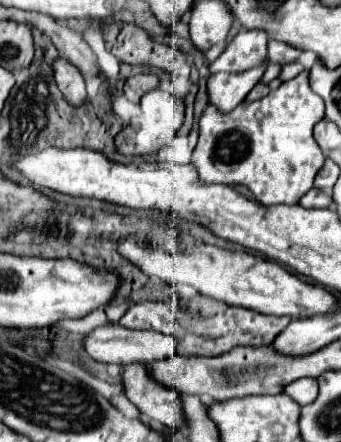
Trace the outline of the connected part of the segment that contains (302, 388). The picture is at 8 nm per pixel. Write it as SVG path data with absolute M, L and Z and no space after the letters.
M299 378L291 384L287 384L283 388L283 394L287 394L299 406L307 406L317 398L317 380L315 378Z

